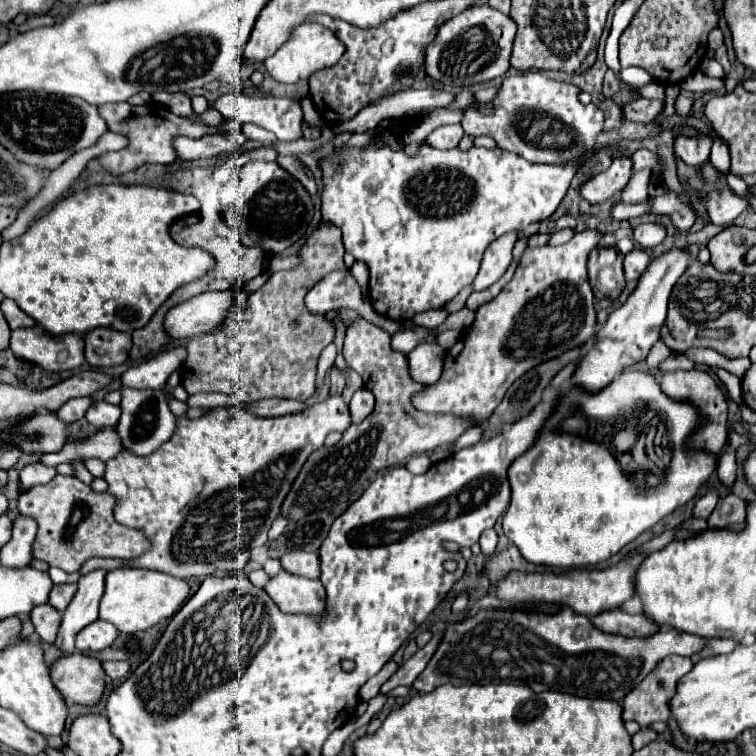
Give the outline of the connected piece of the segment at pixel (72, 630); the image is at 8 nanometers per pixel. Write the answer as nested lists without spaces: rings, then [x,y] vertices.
[[[100,569],[84,575],[78,581],[78,591],[62,615],[62,625],[54,641],[62,655],[74,653],[74,637],[78,635],[78,631],[98,619],[98,603],[104,591],[104,575],[106,571]]]

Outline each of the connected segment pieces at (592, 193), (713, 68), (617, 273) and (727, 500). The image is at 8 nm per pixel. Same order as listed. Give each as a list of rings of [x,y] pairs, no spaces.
[[[618,157],[618,159],[612,161],[612,165],[606,171],[602,171],[596,177],[588,179],[580,187],[580,195],[590,203],[608,201],[626,187],[630,175],[632,175],[630,157]]]
[[[707,57],[702,60],[699,71],[708,77],[723,79],[725,76],[722,66],[716,60]]]
[[[598,247],[590,253],[590,285],[596,299],[616,299],[624,289],[624,255],[616,247]]]
[[[726,493],[714,513],[708,517],[708,527],[730,527],[730,525],[736,525],[736,523],[744,523],[746,519],[746,503],[742,499],[738,499],[734,493]]]

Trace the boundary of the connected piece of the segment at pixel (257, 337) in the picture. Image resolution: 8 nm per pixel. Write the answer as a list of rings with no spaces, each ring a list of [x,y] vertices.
[[[320,225],[298,251],[302,257],[302,265],[292,271],[274,273],[258,291],[250,295],[248,309],[232,309],[228,319],[222,327],[212,333],[192,337],[188,341],[188,359],[184,361],[182,385],[184,389],[194,393],[228,393],[238,397],[242,403],[268,399],[268,397],[282,397],[282,399],[296,399],[306,401],[314,393],[314,379],[316,379],[316,363],[322,349],[334,339],[334,325],[326,321],[322,315],[312,315],[304,307],[304,295],[332,271],[344,269],[344,245],[340,239],[340,229],[334,225]]]

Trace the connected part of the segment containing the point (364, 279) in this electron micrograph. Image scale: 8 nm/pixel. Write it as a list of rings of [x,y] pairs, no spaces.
[[[356,261],[356,263],[352,265],[350,273],[352,273],[352,277],[356,279],[356,283],[360,285],[360,289],[366,289],[366,287],[368,287],[368,267],[362,265],[362,261]]]

